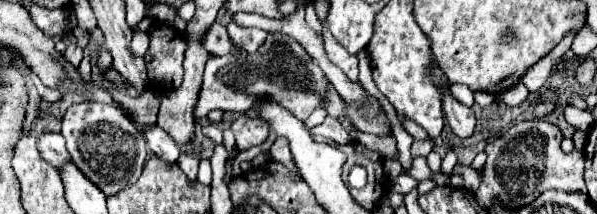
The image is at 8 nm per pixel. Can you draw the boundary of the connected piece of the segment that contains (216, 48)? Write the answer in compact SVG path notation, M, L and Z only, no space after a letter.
M213 22L211 24L211 28L209 28L209 32L203 36L203 46L205 46L205 50L211 54L211 56L223 56L223 54L233 54L233 56L247 56L245 52L241 52L241 54L237 54L235 50L233 50L233 44L231 44L231 40L229 40L229 36L227 36L227 30L225 30L225 26L221 26L219 22Z

